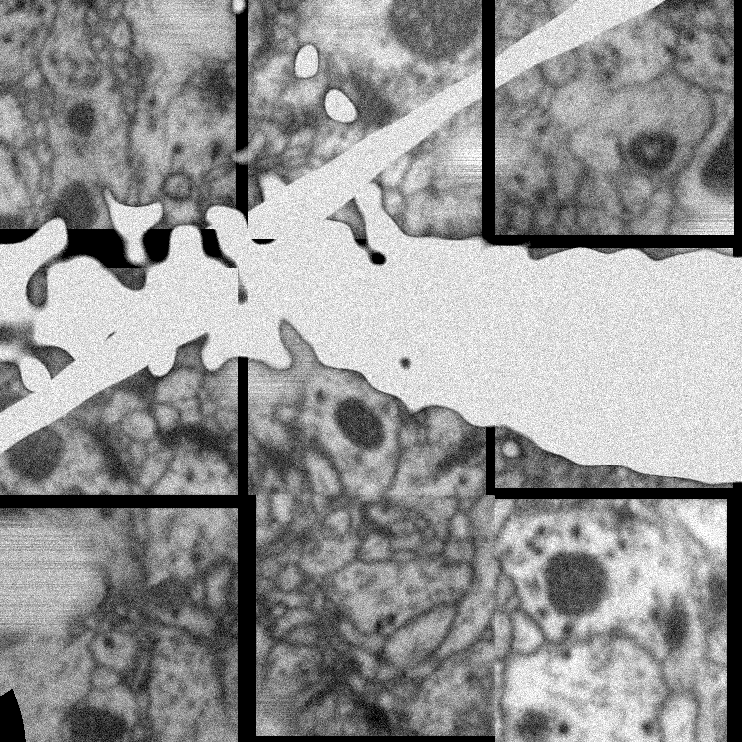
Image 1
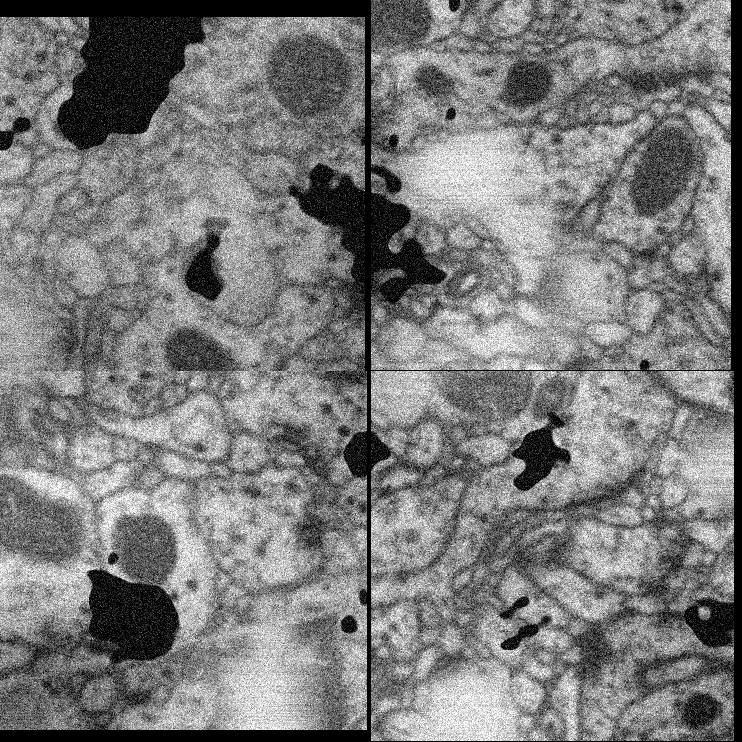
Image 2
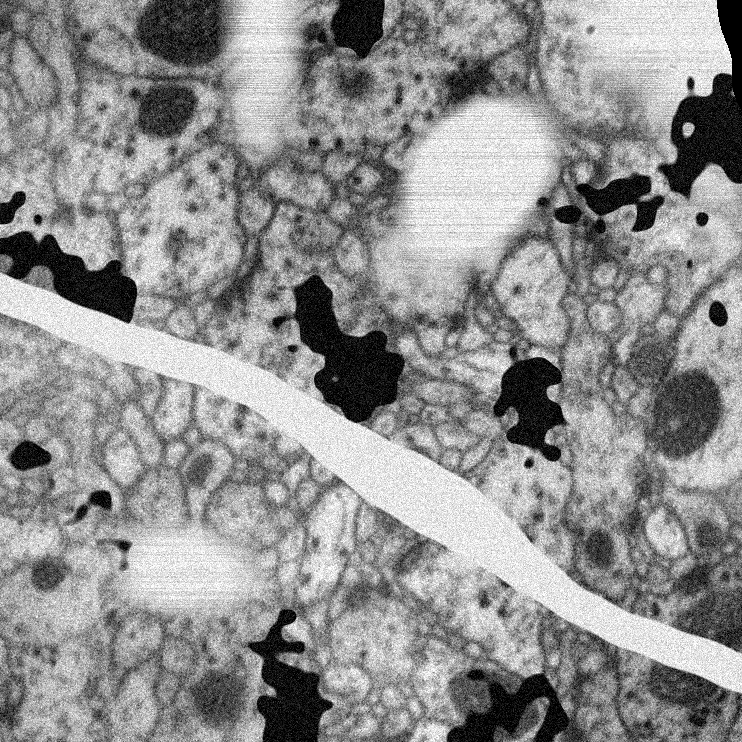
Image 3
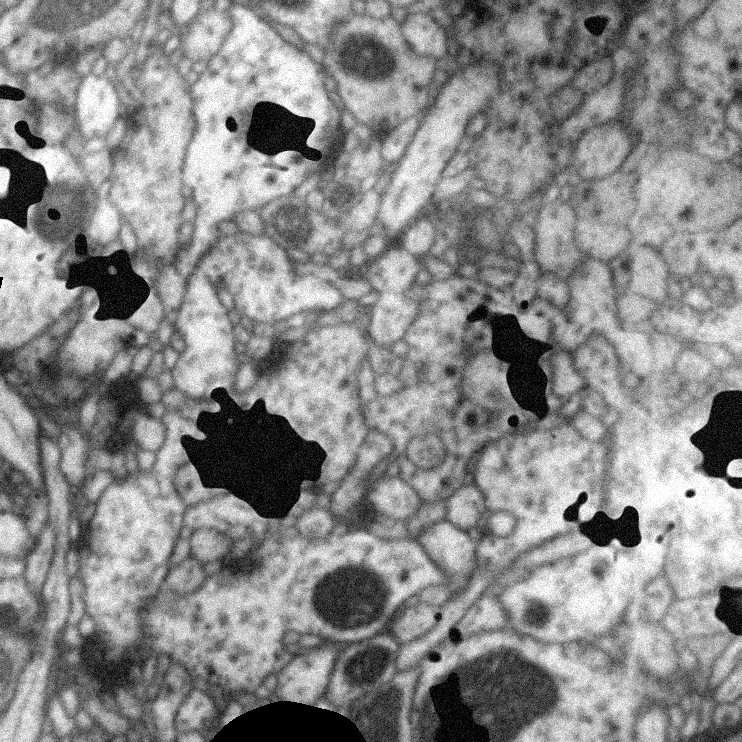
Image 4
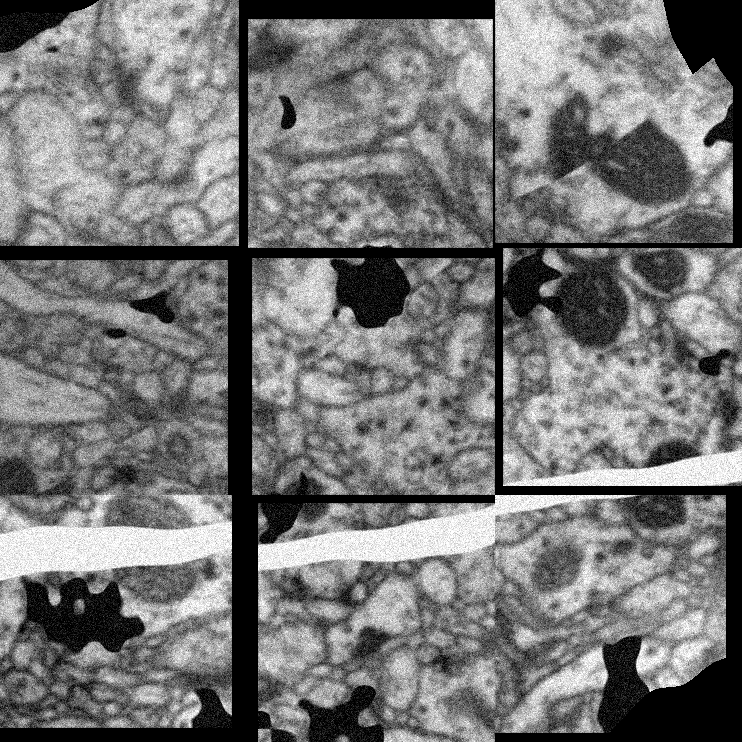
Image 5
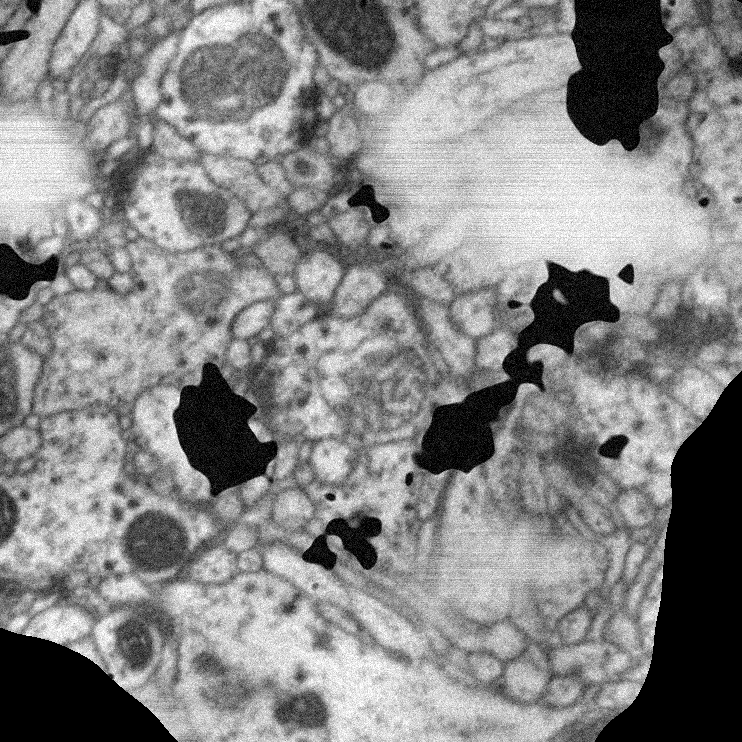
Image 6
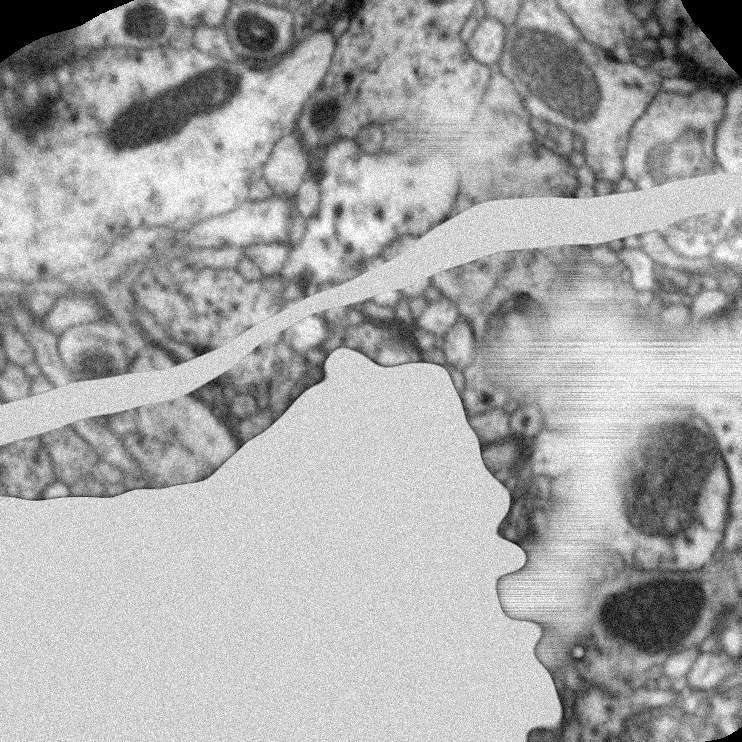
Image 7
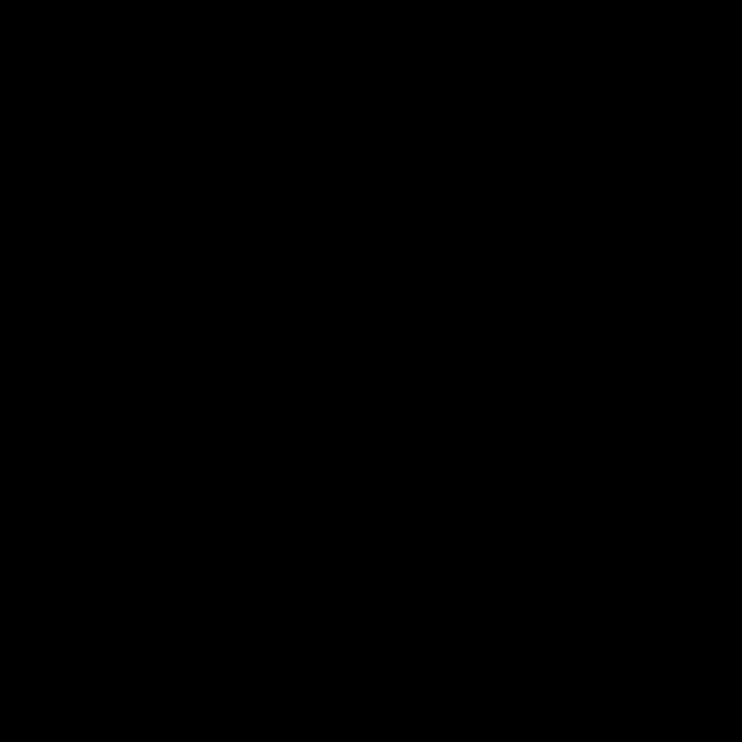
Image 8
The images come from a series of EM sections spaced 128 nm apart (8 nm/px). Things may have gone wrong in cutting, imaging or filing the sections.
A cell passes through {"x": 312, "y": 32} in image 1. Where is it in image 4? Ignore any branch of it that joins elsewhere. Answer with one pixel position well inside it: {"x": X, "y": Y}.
{"x": 427, "y": 39}

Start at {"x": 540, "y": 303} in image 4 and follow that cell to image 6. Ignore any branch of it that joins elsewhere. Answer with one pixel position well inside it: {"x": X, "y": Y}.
{"x": 473, "y": 312}

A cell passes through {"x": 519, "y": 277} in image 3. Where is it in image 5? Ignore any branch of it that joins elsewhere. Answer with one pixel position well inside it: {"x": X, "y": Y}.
{"x": 393, "y": 609}

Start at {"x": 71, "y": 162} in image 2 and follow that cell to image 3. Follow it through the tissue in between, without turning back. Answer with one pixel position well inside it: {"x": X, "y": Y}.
{"x": 149, "y": 381}

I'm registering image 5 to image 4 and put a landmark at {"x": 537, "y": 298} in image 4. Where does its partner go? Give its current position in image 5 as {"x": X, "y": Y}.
{"x": 188, "y": 240}

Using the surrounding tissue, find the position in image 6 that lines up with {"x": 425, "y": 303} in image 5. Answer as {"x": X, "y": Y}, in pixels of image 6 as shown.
{"x": 272, "y": 427}

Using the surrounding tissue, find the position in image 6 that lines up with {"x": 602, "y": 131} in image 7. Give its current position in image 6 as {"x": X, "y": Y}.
{"x": 8, "y": 314}

